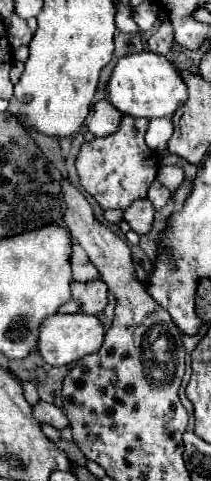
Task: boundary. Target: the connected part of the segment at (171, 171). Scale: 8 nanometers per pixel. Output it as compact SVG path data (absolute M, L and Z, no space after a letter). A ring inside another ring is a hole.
M161 166L159 174L157 174L157 182L161 186L165 186L169 192L175 192L181 184L183 184L185 176L183 170L179 166Z

